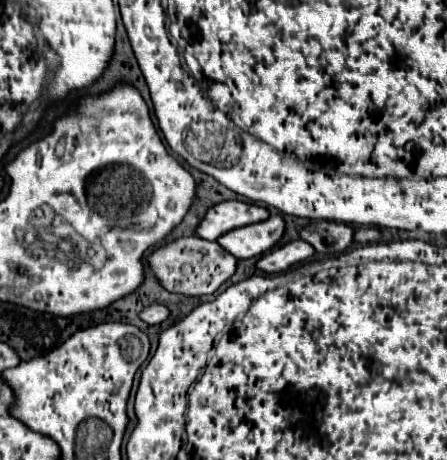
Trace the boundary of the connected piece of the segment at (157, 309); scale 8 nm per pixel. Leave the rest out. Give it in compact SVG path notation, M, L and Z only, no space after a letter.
M152 304L152 306L148 306L148 308L140 314L140 318L142 318L144 322L148 322L148 324L160 324L160 322L168 320L168 316L170 316L170 310L168 310L166 306L162 306L162 304Z

